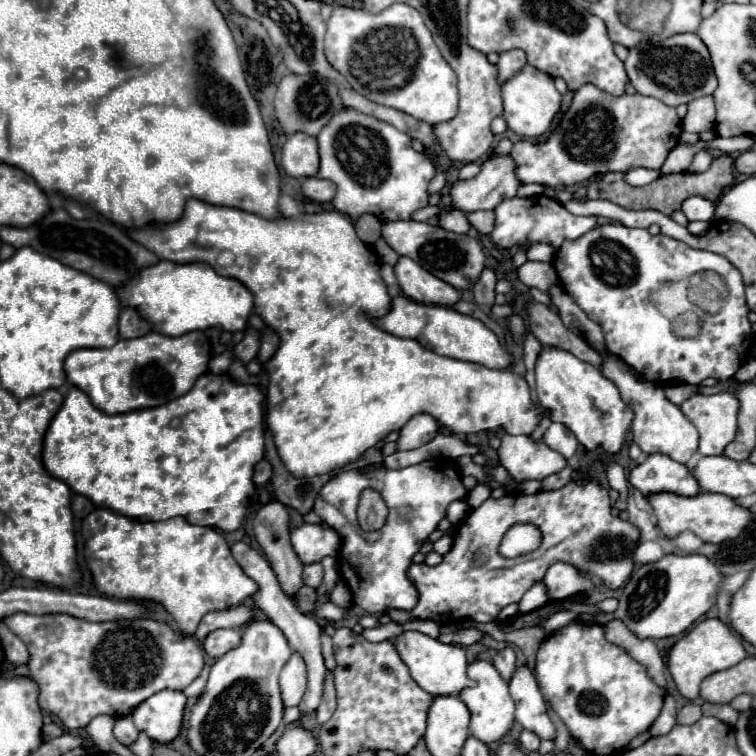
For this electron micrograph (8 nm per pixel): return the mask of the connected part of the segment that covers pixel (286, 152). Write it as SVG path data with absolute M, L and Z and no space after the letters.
M296 132L282 148L282 166L288 176L304 178L318 172L318 144L316 138Z

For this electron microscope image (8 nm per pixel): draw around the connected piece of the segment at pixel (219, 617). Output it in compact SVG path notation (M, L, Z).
M234 606L234 608L222 610L222 612L210 612L200 622L194 638L198 642L202 642L210 632L214 632L218 628L240 628L240 626L252 622L254 614L256 614L256 608L248 608L248 606Z

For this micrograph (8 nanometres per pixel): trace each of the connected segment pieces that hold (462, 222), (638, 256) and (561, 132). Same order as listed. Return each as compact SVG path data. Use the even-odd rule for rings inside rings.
M446 196L442 198L442 204L444 204L450 212L444 214L444 216L440 216L440 226L442 226L444 230L456 232L456 234L466 234L466 232L470 230L470 224L468 224L468 220L464 218L464 212L452 208L452 206L448 204L448 200L446 200Z
M606 224L584 234L580 240L564 242L552 264L562 288L604 328L608 352L620 356L630 368L642 374L644 380L656 384L672 380L700 384L710 376L730 380L748 354L752 328L744 280L730 260L720 254L688 248L668 236L652 236L648 230ZM700 272L718 274L730 294L720 312L702 316L698 336L682 338L674 332L672 322L656 308L652 294L664 284L680 282Z
M584 84L584 88L574 92L572 106L548 142L516 142L510 156L516 164L514 174L520 184L572 186L592 180L598 172L622 172L634 166L660 168L668 152L678 144L680 132L682 122L676 108L640 94L608 96L594 84Z

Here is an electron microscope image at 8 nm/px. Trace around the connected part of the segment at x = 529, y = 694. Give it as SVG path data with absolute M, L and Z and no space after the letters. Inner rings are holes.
M528 666L518 668L516 676L512 676L510 696L516 702L516 722L520 722L526 730L534 732L540 740L556 738L556 728L546 714L544 698Z

